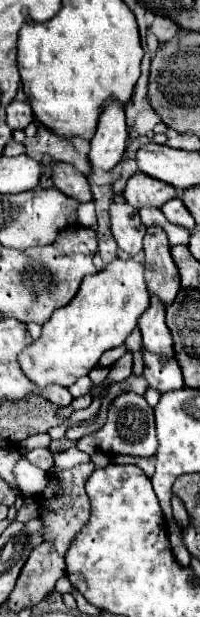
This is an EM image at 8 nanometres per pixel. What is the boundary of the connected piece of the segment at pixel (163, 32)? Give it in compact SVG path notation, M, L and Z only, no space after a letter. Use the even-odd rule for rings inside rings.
M156 17L152 23L152 33L158 37L158 41L170 41L176 35L178 27L176 23L172 23L172 19L164 19L164 17Z

